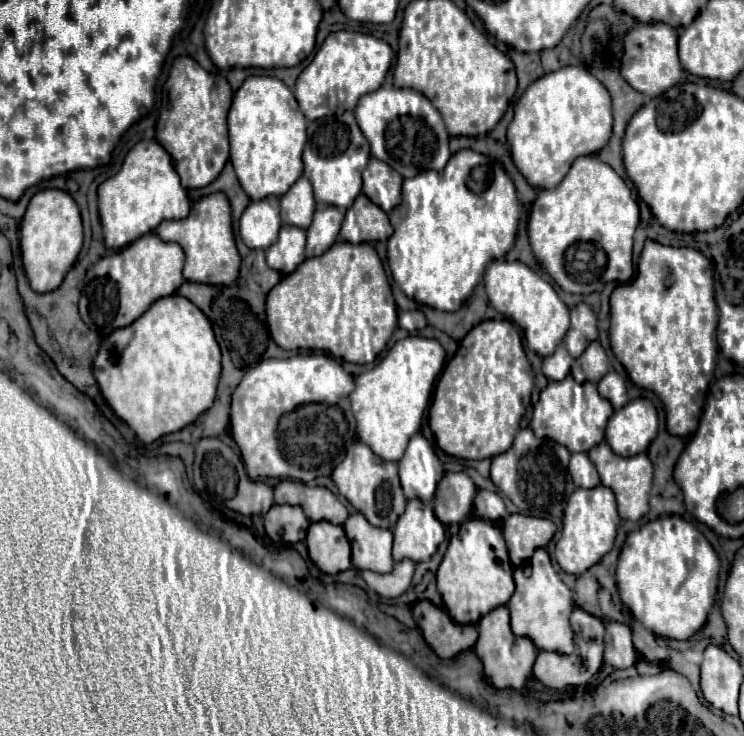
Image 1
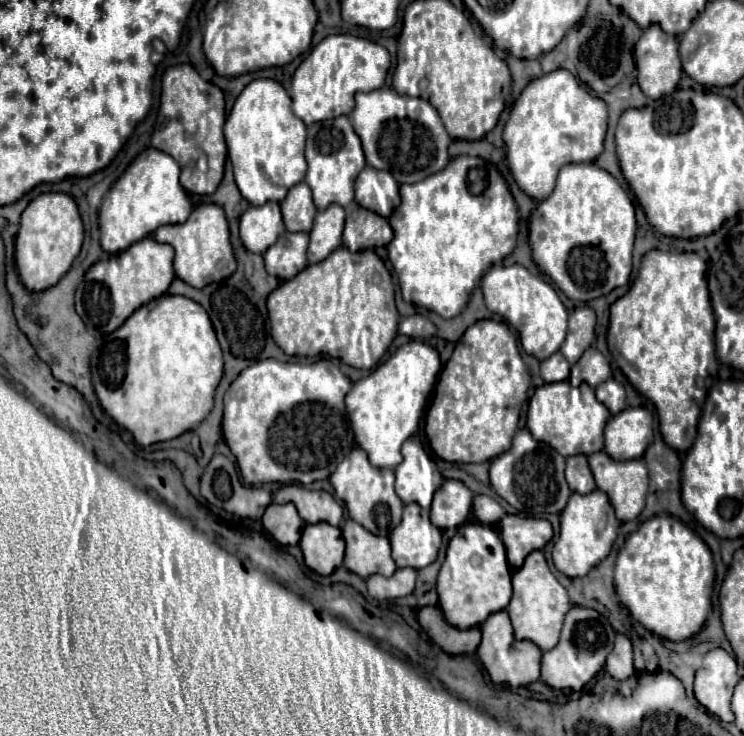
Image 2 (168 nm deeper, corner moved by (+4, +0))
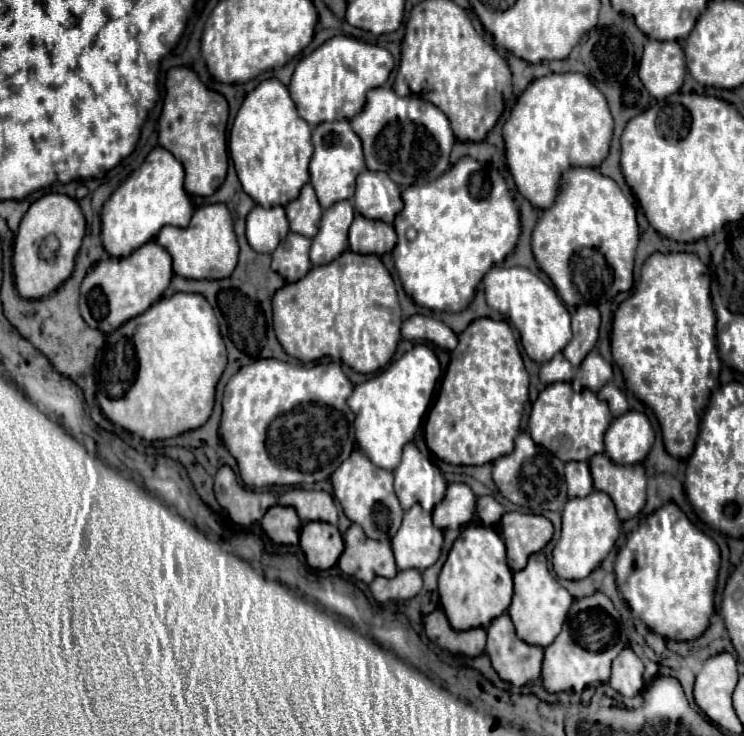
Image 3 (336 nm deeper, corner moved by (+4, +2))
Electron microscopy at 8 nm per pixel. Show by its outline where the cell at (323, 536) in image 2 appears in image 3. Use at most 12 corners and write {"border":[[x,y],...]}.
{"border":[[306,523],[300,547],[314,569],[330,569],[344,549],[330,523]]}

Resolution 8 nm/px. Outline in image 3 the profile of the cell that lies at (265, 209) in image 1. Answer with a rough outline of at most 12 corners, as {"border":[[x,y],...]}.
{"border":[[256,205],[246,217],[254,251],[272,253],[288,233],[284,207]]}

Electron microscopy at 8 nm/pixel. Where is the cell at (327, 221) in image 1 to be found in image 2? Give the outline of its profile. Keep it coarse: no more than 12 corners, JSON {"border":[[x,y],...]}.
{"border":[[344,209],[316,213],[308,263],[320,263],[342,245]]}

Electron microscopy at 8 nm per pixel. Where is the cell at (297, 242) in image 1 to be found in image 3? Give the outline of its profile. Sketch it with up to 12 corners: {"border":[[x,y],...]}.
{"border":[[288,233],[272,253],[272,269],[288,283],[310,271],[312,241]]}

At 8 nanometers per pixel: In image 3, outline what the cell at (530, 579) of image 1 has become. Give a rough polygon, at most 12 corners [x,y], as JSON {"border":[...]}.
{"border":[[544,553],[514,573],[516,635],[548,647],[574,597]]}

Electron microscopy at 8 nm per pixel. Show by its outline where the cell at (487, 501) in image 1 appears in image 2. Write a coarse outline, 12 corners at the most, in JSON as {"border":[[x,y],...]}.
{"border":[[474,495],[474,515],[496,525],[506,513],[488,495]]}

